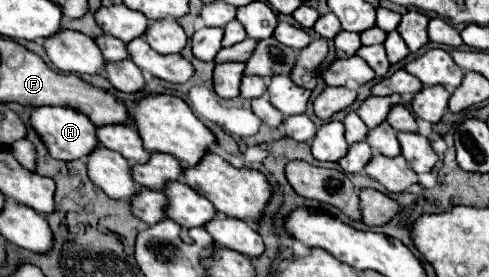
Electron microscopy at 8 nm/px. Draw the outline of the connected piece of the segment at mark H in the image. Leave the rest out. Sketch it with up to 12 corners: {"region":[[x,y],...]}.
{"region":[[40,106],[30,124],[52,158],[78,160],[96,126],[66,106]]}

